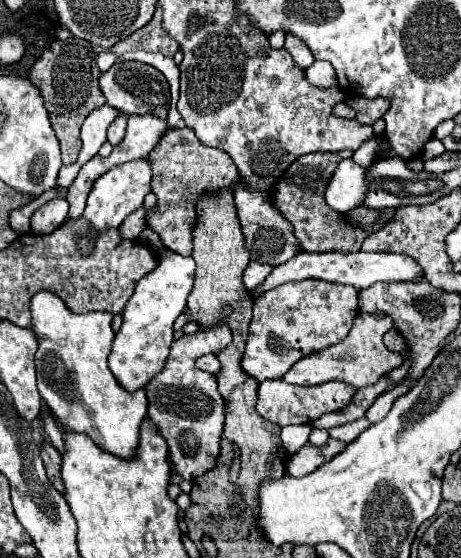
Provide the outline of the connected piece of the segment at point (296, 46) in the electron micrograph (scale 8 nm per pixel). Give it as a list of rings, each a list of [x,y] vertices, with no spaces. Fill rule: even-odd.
[[[287,35],[287,39],[285,39],[285,51],[293,57],[295,65],[301,67],[301,69],[307,69],[315,61],[313,55],[309,53],[307,45],[303,41],[297,41],[293,35]]]

